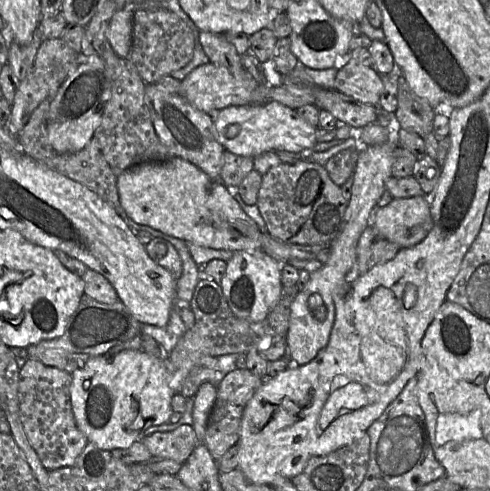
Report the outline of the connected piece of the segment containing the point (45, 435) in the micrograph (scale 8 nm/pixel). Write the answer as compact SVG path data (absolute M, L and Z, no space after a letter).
M32 358L20 369L18 399L21 422L31 446L48 471L74 465L88 443L73 415L71 383L70 373Z

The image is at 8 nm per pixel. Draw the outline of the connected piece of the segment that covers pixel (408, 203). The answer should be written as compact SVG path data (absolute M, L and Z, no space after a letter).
M429 197L394 198L384 207L377 207L371 225L380 237L408 248L423 241L433 227Z

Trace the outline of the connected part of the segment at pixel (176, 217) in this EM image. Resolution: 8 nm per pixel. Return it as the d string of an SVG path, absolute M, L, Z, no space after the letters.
M179 157L132 166L117 178L120 203L134 222L213 249L262 250L262 231L242 210L227 187Z

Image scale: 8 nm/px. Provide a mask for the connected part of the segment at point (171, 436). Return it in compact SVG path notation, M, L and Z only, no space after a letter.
M182 425L171 432L153 433L141 442L153 457L171 459L182 465L198 445L195 431L189 425Z

